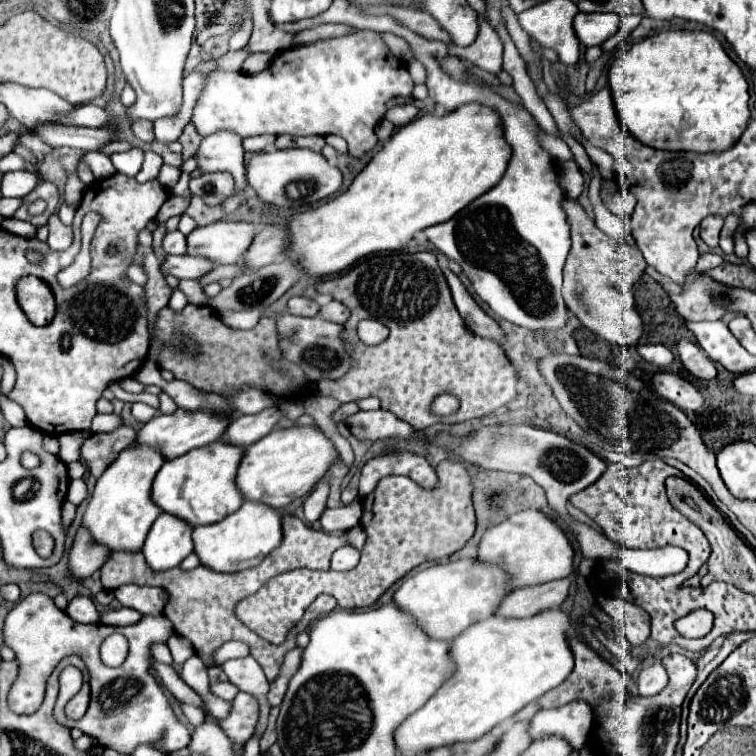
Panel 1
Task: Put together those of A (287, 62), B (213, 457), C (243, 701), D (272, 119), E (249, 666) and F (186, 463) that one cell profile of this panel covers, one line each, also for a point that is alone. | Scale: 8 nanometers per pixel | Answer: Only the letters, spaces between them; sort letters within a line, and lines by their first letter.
A D
B F
C
E

